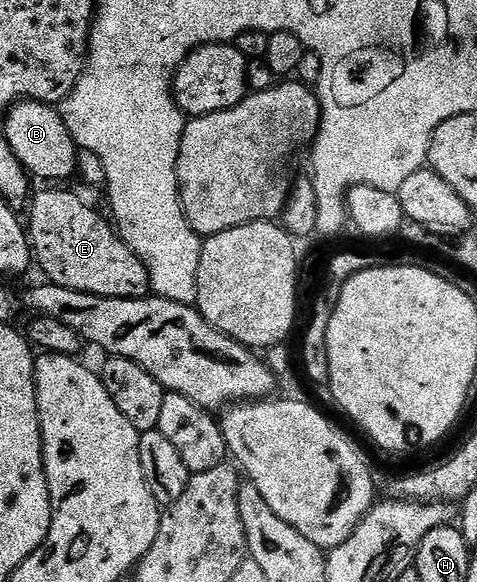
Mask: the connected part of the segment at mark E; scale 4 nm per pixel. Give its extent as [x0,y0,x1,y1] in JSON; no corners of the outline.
[28,185,151,299]

